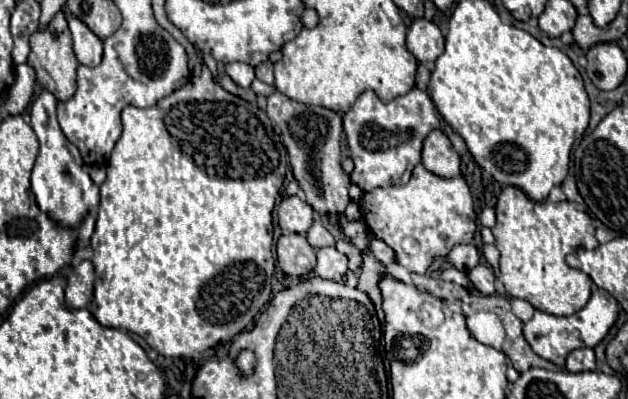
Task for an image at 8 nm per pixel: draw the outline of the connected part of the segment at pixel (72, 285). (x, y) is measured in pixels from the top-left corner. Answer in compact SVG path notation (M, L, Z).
M82 261L68 275L66 301L74 309L85 308L94 297L94 265L92 261Z

